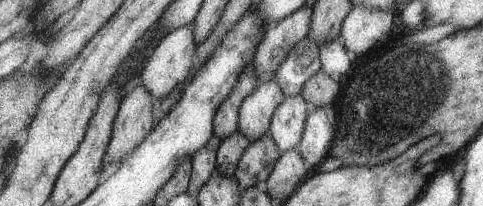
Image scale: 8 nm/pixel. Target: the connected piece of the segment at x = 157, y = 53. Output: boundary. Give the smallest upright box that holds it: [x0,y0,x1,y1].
[141,24,200,121]

